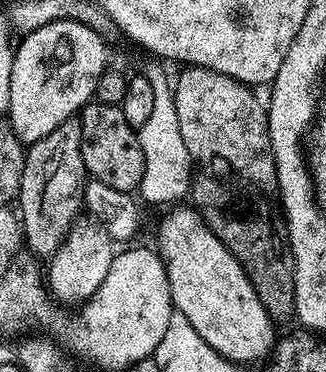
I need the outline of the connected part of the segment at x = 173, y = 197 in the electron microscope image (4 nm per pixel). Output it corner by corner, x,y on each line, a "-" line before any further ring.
155,68
144,69
143,75
150,83
151,90
154,91
154,107
147,122
143,122
143,126
137,133
144,156
143,182
139,194
153,204
167,206
182,201
179,199
188,195
193,181
193,173
191,174
191,155
193,154
191,149
184,145
180,133
170,77
168,80
165,73

